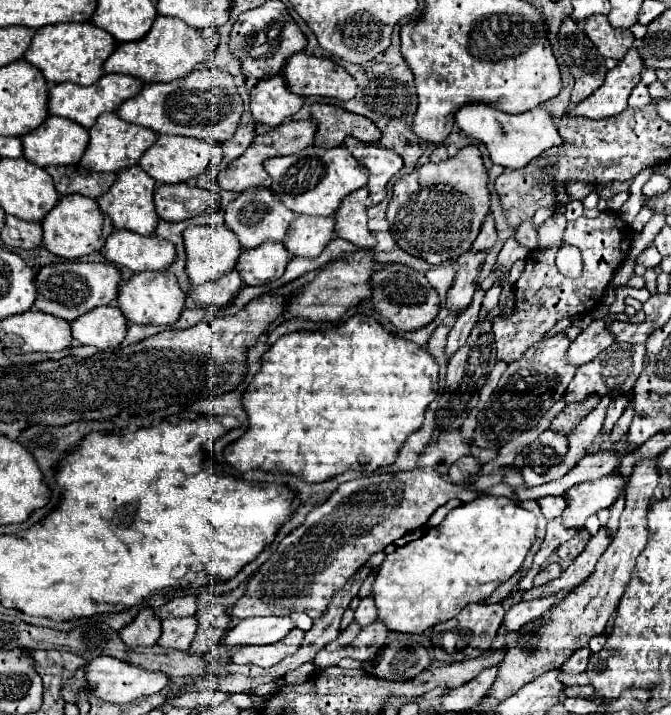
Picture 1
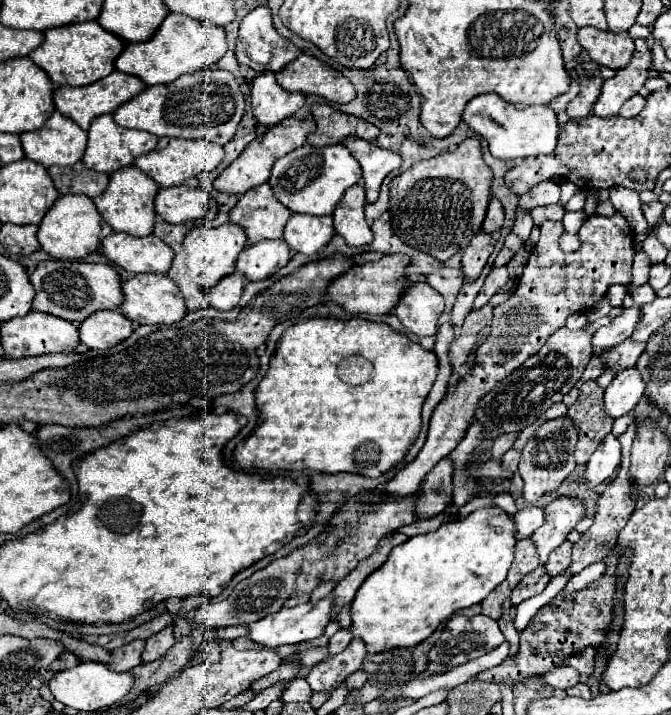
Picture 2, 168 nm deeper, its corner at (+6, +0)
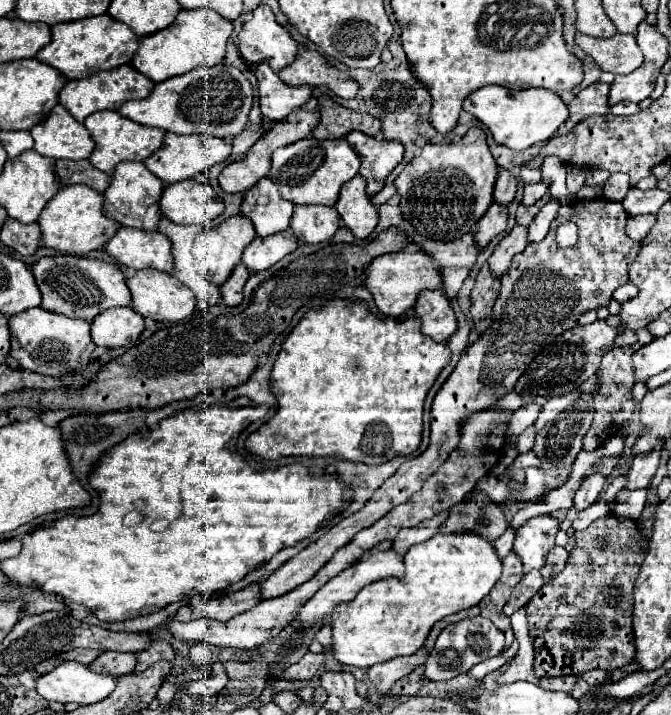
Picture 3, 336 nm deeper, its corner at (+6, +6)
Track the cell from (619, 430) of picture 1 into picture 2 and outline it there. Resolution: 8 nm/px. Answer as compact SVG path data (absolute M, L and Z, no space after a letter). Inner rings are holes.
M609 434L603 440L603 446L599 446L599 450L595 450L595 454L587 462L583 476L587 488L593 490L597 484L607 482L619 464L621 464L621 444L613 434Z

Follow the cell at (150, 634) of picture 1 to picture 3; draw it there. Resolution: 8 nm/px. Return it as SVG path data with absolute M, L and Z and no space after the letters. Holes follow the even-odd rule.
M103 652L93 664L91 670L101 672L101 674L113 674L113 676L121 676L121 674L129 674L135 670L135 662L137 662L137 654L135 652Z

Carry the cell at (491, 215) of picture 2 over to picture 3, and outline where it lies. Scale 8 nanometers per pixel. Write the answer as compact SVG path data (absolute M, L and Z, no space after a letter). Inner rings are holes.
M499 170L495 190L493 190L495 204L509 206L513 202L513 198L515 198L515 190L517 190L517 180L507 170Z

